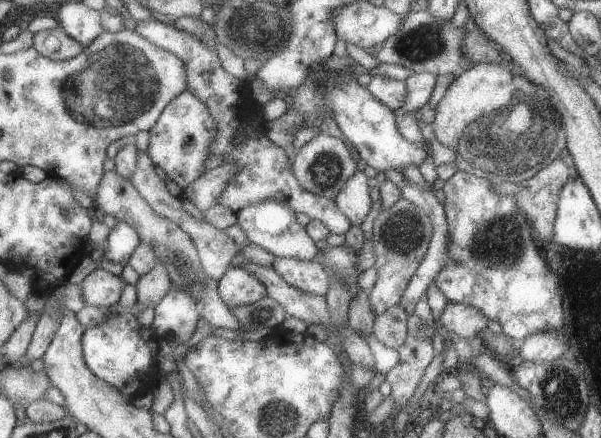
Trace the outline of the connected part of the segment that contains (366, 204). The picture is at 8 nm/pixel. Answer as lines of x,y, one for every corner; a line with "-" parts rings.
359,171
337,197
338,205
354,225
363,225
373,211
371,190
374,184
374,181
367,177
367,173

